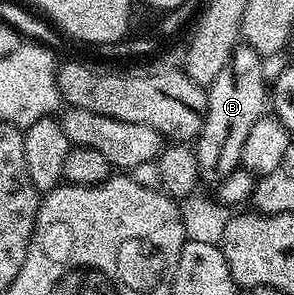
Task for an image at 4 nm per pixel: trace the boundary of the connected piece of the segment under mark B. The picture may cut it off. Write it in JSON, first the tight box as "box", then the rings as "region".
{"box":[193,42,269,186],"region":[[[245,42],[240,43],[233,50],[227,71],[207,88],[207,112],[193,144],[204,185],[218,186],[225,174],[233,174],[233,170],[240,167],[241,146],[245,146],[245,138],[249,138],[253,122],[264,116],[269,104],[269,76],[267,80],[263,64],[264,57],[257,50]]]}

